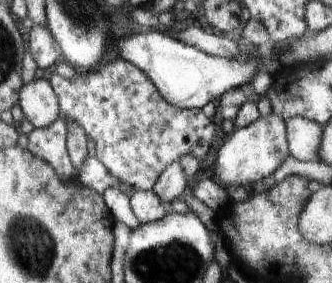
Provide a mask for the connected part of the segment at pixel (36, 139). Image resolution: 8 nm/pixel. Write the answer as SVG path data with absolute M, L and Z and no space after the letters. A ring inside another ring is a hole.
M118 59L104 63L92 71L78 70L74 79L63 79L53 72L47 74L48 81L59 102L59 117L54 124L48 127L34 128L28 136L28 150L45 163L48 163L54 171L60 175L60 179L66 181L75 179L75 173L71 171L66 145L66 117L70 121L76 121L79 127L84 129L86 136L94 140L96 144L96 158L106 167L106 170L114 179L118 179L122 185L140 191L150 191L157 183L164 167L180 162L182 155L194 155L198 162L204 161L212 147L212 137L215 135L214 125L207 119L200 109L178 109L172 107L158 93L158 89L152 81L134 64Z

